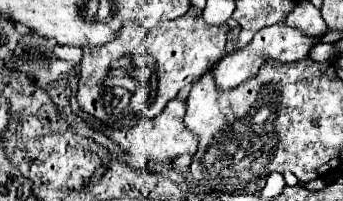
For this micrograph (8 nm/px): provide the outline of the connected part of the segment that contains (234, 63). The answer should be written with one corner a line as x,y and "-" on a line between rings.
278,22
278,24
272,24
264,30
260,30
256,36
254,36
254,42
250,42
250,46
242,48
242,50
236,50
232,54
226,54
216,66
214,66
214,80
218,82
218,88
220,90
230,90
238,84
242,84
246,78
252,78
254,74
258,74
258,68
262,66
262,62
266,62
268,58
274,58
278,62
296,62
296,60
302,60
310,54
310,50
322,40
324,34
318,34
318,36
308,36
304,34
302,30
298,28
292,28
288,26
286,22

